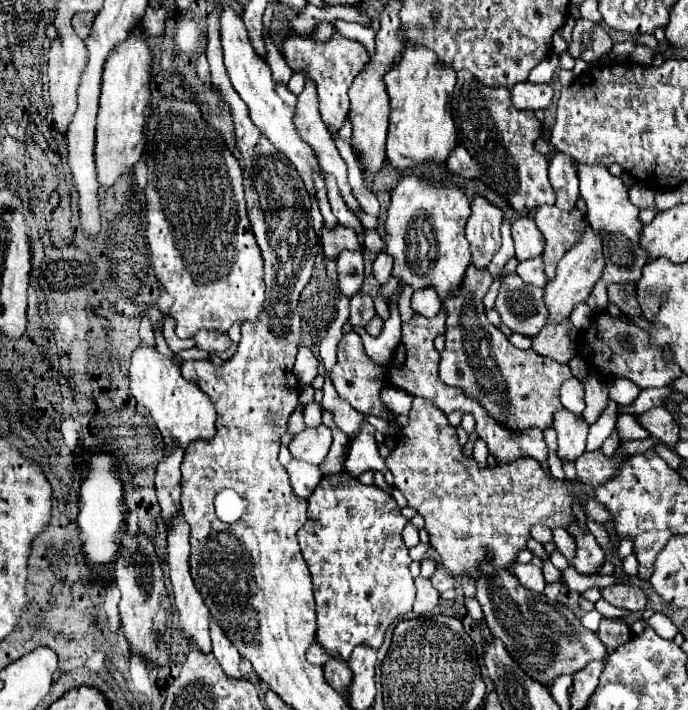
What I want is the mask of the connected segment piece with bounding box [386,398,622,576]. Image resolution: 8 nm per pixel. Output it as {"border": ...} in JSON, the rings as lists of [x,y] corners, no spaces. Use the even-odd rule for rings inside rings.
{"border":[[[414,398],[412,410],[408,414],[408,426],[402,428],[402,436],[396,448],[386,458],[386,466],[394,474],[394,486],[404,494],[404,498],[408,500],[408,506],[416,508],[418,514],[424,516],[426,530],[430,534],[430,544],[440,554],[442,564],[454,576],[476,572],[486,558],[500,570],[510,568],[516,562],[518,552],[526,550],[526,544],[532,538],[530,528],[536,524],[546,526],[550,530],[558,526],[564,526],[564,528],[570,526],[576,520],[576,514],[572,510],[574,504],[578,504],[580,508],[584,506],[588,520],[600,522],[600,524],[612,522],[612,514],[606,510],[606,506],[602,506],[596,500],[592,488],[614,478],[622,464],[616,462],[614,456],[606,456],[602,450],[584,452],[574,464],[576,464],[576,480],[568,480],[568,478],[558,480],[558,478],[548,476],[542,470],[540,462],[534,458],[496,462],[496,466],[482,468],[472,456],[464,454],[464,446],[460,446],[458,442],[456,428],[448,424],[446,414],[442,414],[442,410],[438,410],[428,398]]]}

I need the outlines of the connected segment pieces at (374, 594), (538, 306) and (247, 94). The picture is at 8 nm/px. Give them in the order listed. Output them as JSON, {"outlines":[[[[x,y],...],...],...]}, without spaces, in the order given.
{"outlines":[[[[346,470],[340,474],[324,476],[308,502],[308,522],[304,524],[302,532],[298,532],[298,542],[314,584],[318,616],[316,638],[324,650],[340,656],[342,660],[348,660],[354,646],[358,644],[380,648],[386,630],[412,612],[416,596],[414,578],[410,574],[412,558],[400,536],[408,520],[400,514],[400,508],[390,494],[386,494],[378,486],[362,484]]],[[[510,274],[502,280],[494,308],[512,332],[526,336],[536,336],[548,318],[544,288],[524,284],[518,274]]],[[[218,2],[216,6],[222,10],[222,14],[220,14],[220,32],[222,32],[224,64],[226,64],[228,76],[232,80],[232,86],[236,88],[240,98],[248,104],[248,112],[250,112],[252,122],[276,146],[276,150],[286,154],[286,158],[296,166],[298,174],[302,176],[304,186],[310,192],[310,198],[318,200],[316,186],[314,186],[314,176],[320,174],[324,178],[324,170],[318,162],[318,156],[316,156],[314,148],[298,136],[298,130],[296,130],[296,124],[294,124],[294,112],[296,112],[296,102],[298,102],[296,94],[292,94],[286,84],[276,82],[272,78],[272,70],[270,70],[268,62],[264,58],[260,58],[258,52],[252,48],[252,42],[250,42],[250,36],[248,36],[248,30],[246,30],[242,18],[236,16],[236,12],[226,4]]]]}

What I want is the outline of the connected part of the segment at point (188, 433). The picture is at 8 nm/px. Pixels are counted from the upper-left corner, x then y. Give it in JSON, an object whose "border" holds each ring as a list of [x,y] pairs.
{"border":[[[144,340],[132,354],[130,392],[138,404],[150,410],[150,416],[154,418],[154,424],[158,426],[166,442],[164,454],[172,450],[172,440],[178,440],[178,444],[186,450],[186,446],[194,440],[212,438],[216,410],[210,398],[198,388],[196,382],[190,382],[182,376],[180,364],[176,364],[168,356],[162,356],[154,344],[146,344]]]}

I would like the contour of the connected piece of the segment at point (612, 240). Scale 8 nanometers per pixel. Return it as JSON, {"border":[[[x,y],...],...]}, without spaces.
{"border":[[[578,164],[578,178],[580,178],[580,196],[586,200],[586,216],[592,226],[592,230],[602,238],[604,244],[604,254],[606,258],[606,268],[602,278],[596,282],[594,290],[588,296],[588,306],[592,312],[604,310],[604,300],[608,294],[608,286],[614,282],[628,282],[628,284],[638,284],[642,268],[648,264],[648,252],[640,246],[642,238],[642,228],[644,224],[638,218],[640,208],[634,206],[628,198],[628,188],[624,182],[608,172],[606,166],[586,166]]]}

